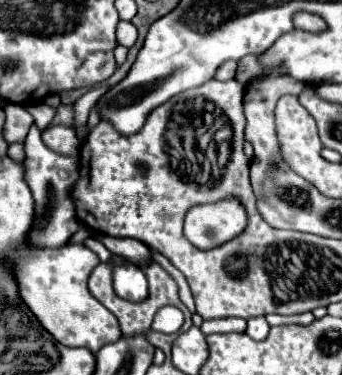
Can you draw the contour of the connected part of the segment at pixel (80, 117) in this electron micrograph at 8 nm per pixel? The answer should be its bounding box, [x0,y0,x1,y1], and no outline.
[73,89,107,129]

